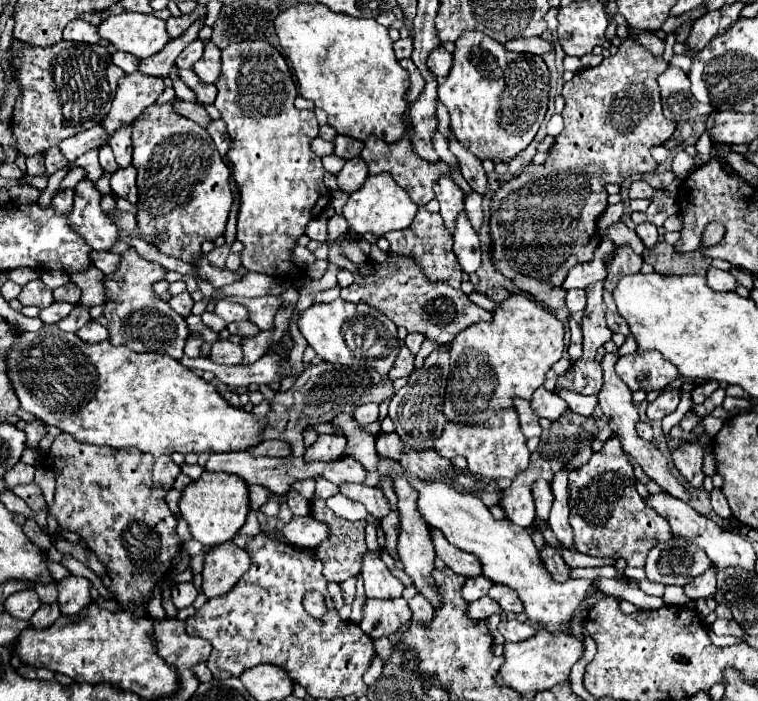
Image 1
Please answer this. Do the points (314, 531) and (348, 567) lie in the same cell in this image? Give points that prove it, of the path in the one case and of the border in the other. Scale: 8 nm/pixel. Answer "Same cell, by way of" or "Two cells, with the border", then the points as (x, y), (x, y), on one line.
Two cells, with the border (310, 514), (312, 515), (312, 518), (318, 519), (320, 522), (326, 523), (329, 530), (329, 536), (327, 537), (327, 539), (325, 539), (316, 549)

